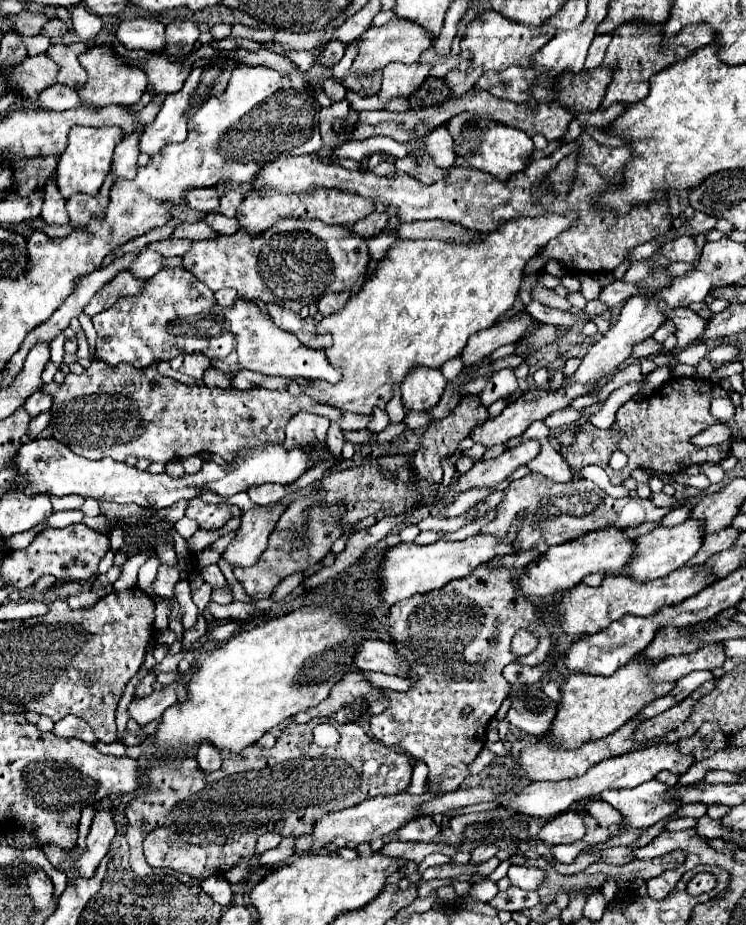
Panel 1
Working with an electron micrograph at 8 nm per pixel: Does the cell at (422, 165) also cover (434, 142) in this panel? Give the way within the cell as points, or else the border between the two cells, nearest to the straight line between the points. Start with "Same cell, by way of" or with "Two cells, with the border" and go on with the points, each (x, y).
Two cells, with the border (407, 156), (425, 154), (430, 156), (430, 158), (433, 160), (433, 163), (439, 169), (449, 170)

